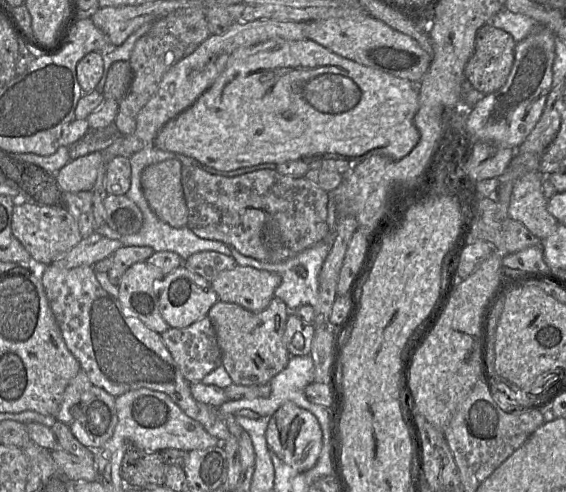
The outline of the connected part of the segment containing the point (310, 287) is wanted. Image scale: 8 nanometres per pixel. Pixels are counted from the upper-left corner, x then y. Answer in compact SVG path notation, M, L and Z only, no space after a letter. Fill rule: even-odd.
M319 241L315 245L301 251L296 256L281 263L261 262L256 259L244 256L231 245L230 249L233 259L241 266L249 266L258 270L265 270L278 274L281 277L281 284L276 288L274 295L280 298L290 311L294 311L302 305L315 306L318 301L319 273L324 261L330 251L326 241Z

